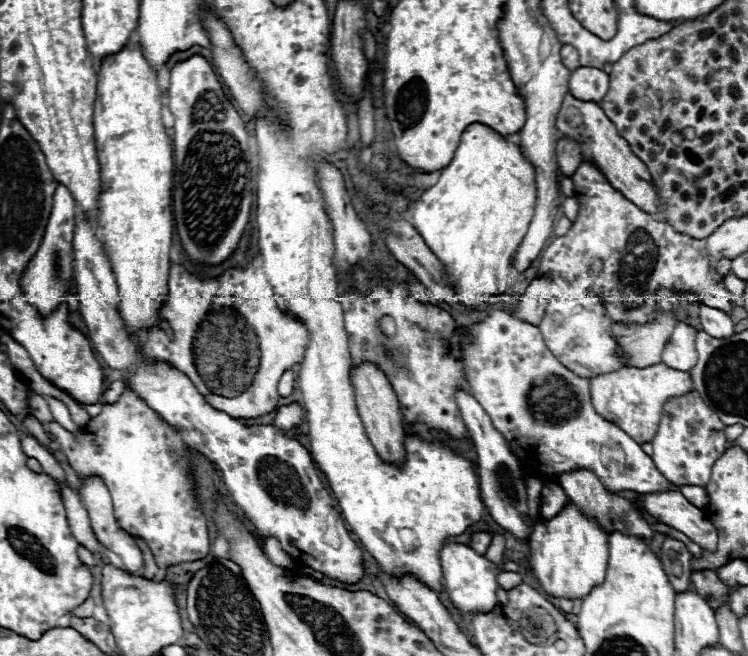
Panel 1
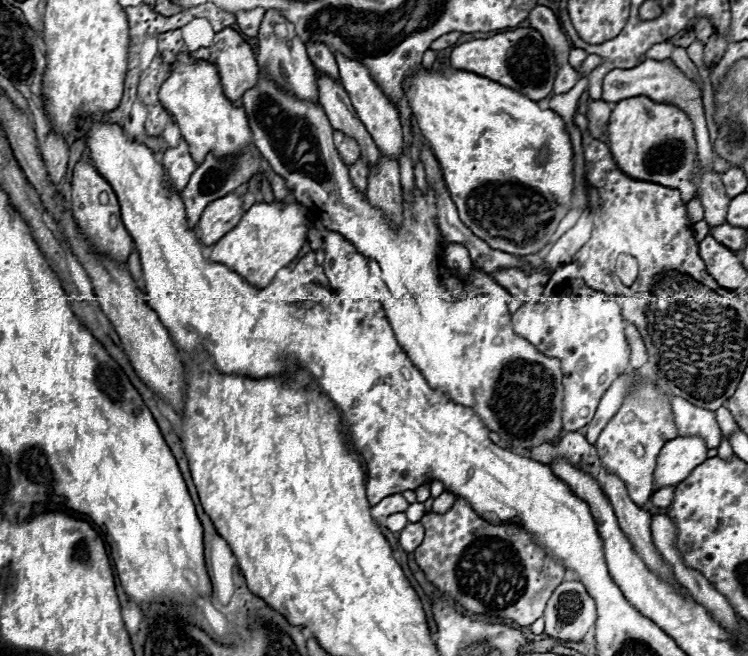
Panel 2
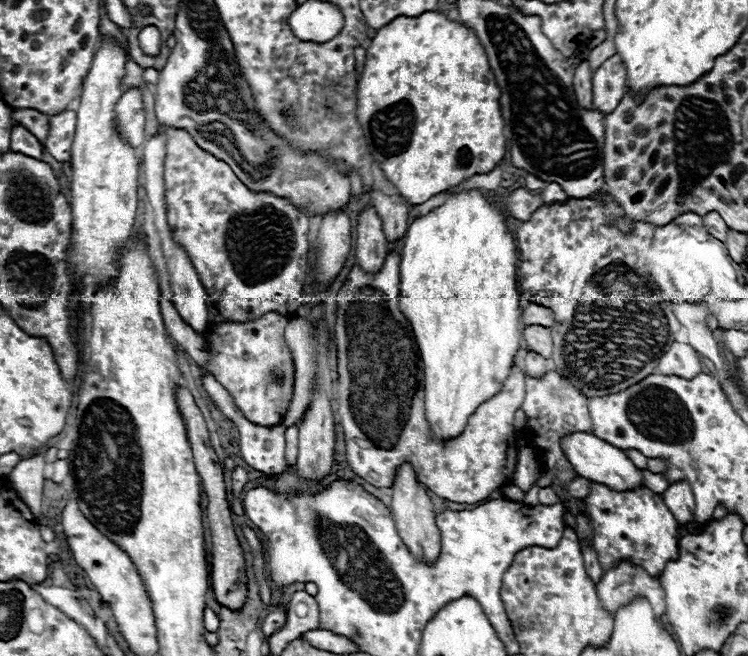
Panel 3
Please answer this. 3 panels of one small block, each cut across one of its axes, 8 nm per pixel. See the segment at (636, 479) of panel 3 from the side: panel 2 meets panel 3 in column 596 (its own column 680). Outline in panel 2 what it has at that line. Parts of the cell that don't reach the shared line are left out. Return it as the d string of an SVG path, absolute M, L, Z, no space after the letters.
M690 436L690 438L674 438L668 440L656 462L656 472L654 472L654 486L656 490L666 488L666 486L678 486L688 474L704 462L708 448L702 438Z

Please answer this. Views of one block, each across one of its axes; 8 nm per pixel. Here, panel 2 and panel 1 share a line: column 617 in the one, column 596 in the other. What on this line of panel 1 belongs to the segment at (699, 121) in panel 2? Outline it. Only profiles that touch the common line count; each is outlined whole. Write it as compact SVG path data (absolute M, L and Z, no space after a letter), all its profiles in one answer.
M576 68L572 70L568 80L568 92L582 102L600 102L608 92L608 74L598 68Z

